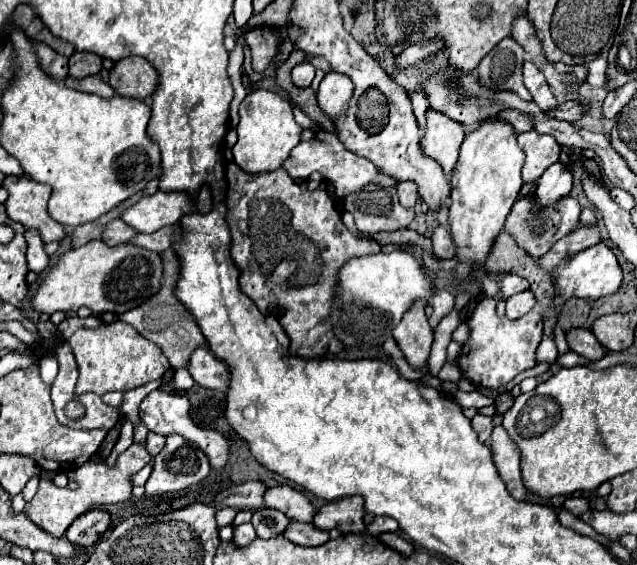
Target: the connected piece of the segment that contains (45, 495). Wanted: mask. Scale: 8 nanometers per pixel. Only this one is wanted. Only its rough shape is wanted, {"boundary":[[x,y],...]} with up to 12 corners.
{"boundary":[[144,444],[124,450],[114,468],[78,468],[78,490],[40,478],[26,516],[52,534],[90,506],[132,496],[130,476],[150,462]]}

